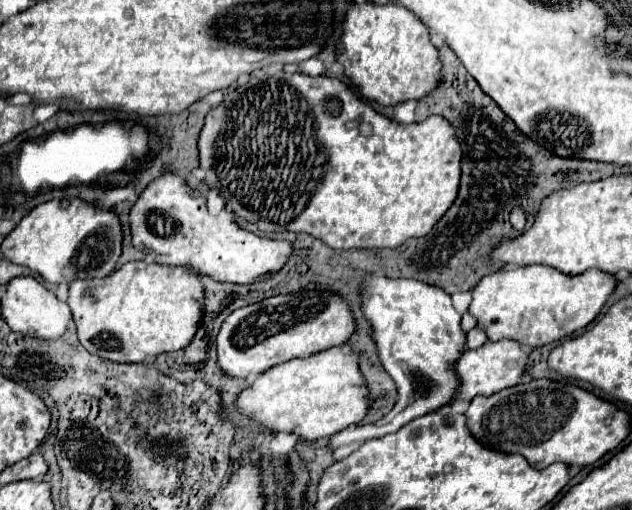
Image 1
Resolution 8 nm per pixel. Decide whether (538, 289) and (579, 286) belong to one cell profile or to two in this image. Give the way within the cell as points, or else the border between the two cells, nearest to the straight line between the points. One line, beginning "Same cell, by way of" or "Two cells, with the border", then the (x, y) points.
Same cell, by way of (538, 293), (565, 296)

